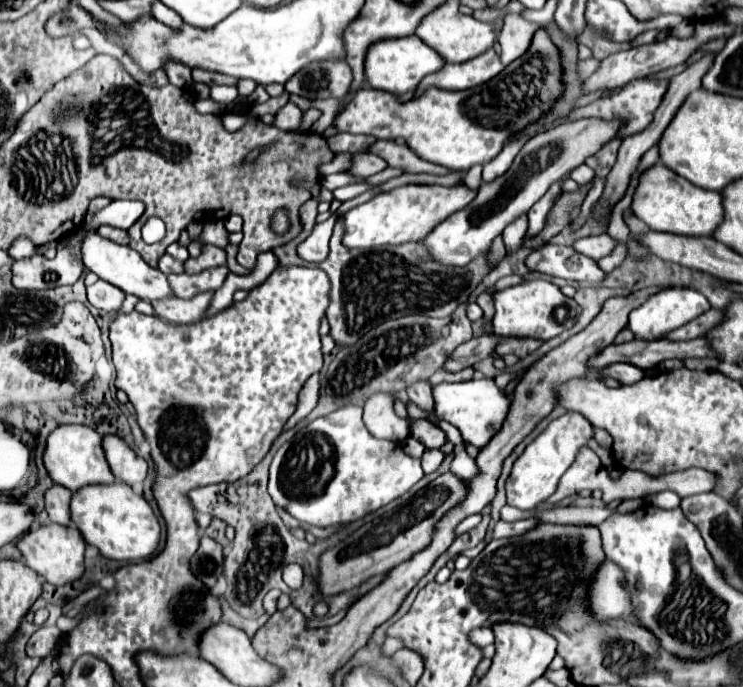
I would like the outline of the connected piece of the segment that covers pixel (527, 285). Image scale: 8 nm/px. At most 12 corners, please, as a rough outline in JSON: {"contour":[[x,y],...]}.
{"contour":[[544,279],[494,295],[494,335],[548,341],[580,305]]}

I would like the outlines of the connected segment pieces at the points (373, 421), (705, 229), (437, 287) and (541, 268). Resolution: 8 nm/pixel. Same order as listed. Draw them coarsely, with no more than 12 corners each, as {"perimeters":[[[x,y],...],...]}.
{"perimeters":[[[390,393],[364,403],[364,423],[374,437],[402,443],[408,421],[394,413]],[[662,163],[638,177],[632,213],[650,229],[712,235],[722,195]],[[338,217],[330,335],[354,345],[402,315],[448,317],[492,271],[422,241],[346,249]],[[548,243],[526,259],[530,271],[602,283],[594,259]]]}

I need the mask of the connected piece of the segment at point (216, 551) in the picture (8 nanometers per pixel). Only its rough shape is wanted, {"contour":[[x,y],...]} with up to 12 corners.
{"contour":[[202,537],[190,561],[192,573],[206,587],[222,575],[220,543]]}

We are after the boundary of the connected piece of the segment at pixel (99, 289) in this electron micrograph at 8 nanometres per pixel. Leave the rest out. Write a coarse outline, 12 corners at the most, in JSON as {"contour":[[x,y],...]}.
{"contour":[[98,279],[88,287],[88,301],[96,309],[116,313],[126,293]]}

